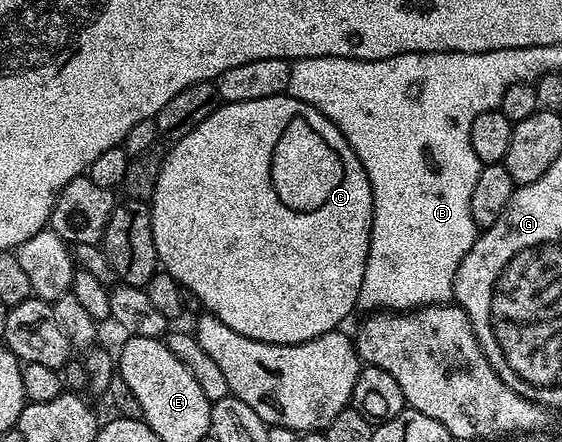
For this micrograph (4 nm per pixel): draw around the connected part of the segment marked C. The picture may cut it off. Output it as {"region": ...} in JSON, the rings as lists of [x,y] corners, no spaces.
{"region":[[[287,93],[266,96],[266,100],[225,102],[217,105],[216,110],[194,128],[194,132],[186,132],[186,136],[175,139],[169,146],[172,147],[167,147],[158,176],[158,188],[154,188],[154,196],[150,199],[156,257],[166,273],[174,276],[191,297],[197,298],[207,313],[222,320],[226,328],[250,336],[250,340],[293,346],[337,329],[341,325],[339,322],[352,309],[357,309],[370,252],[372,189],[366,168],[362,168],[358,156],[354,156],[354,148],[350,148],[346,136],[342,136],[338,127],[326,120],[322,112]]]}

